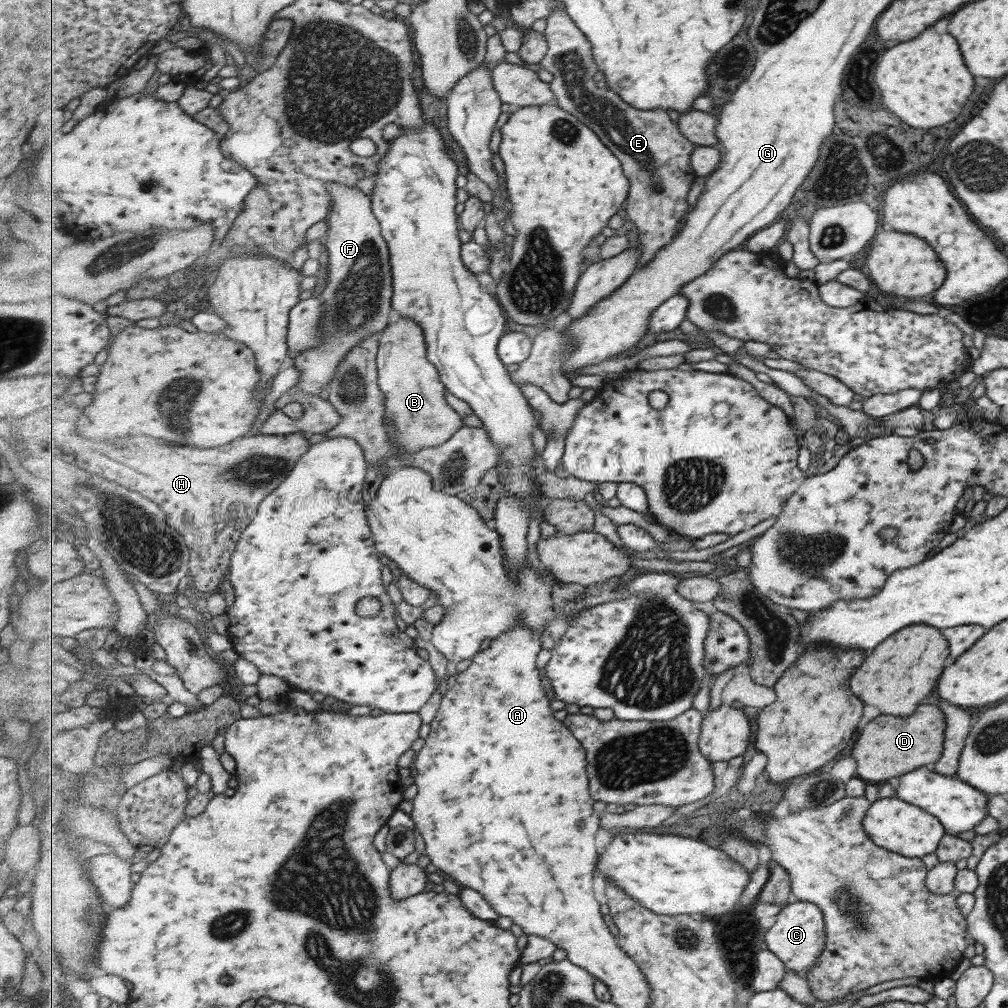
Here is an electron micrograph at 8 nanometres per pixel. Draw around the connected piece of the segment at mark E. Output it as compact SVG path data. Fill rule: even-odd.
M553 8L544 33L549 48L538 66L554 74L550 88L556 95L557 104L584 121L601 137L616 153L624 165L625 174L632 181L624 210L639 233L637 247L642 248L642 258L634 274L643 271L663 247L673 242L693 208L687 202L687 194L698 176L692 165L692 152L698 145L680 131L666 111L641 110L625 102L608 86L604 89L597 86L595 74L599 67L594 59L593 45L564 8Z

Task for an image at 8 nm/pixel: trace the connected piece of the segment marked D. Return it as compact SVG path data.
M917 706L915 712L905 718L897 718L897 716L873 718L859 732L851 750L851 758L857 764L857 779L875 784L893 780L901 774L935 762L941 756L943 728L945 728L943 712L935 706Z

